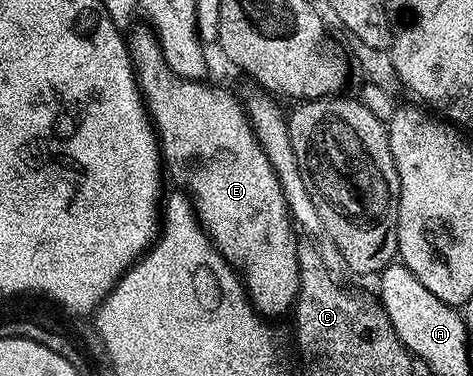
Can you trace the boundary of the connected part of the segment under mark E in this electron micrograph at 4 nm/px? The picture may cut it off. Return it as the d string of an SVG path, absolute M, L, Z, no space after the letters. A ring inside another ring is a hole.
M141 23L138 29L130 28L127 33L129 59L141 87L141 96L149 111L149 119L157 135L161 151L164 172L174 181L178 190L184 191L193 202L193 211L197 221L204 229L213 246L221 252L221 258L231 266L241 278L249 301L254 309L266 319L274 319L297 304L299 283L298 230L289 213L283 187L271 167L271 159L263 151L253 124L243 101L240 101L229 89L220 89L217 85L205 85L204 80L192 81L175 75L169 69L161 46L157 44L157 35L148 24Z

